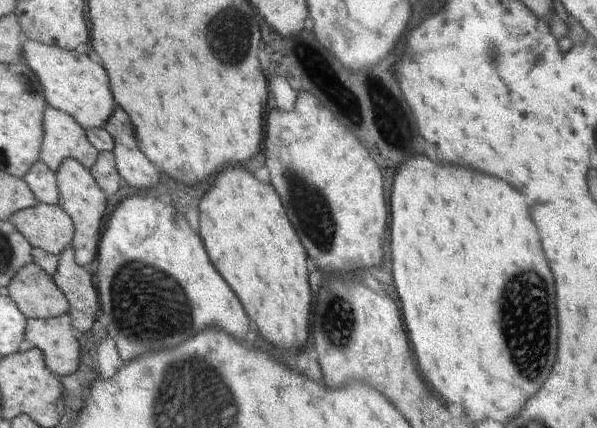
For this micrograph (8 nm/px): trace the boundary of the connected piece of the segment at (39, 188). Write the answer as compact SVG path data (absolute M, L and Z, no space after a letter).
M37 162L25 179L41 202L61 205L58 172L53 171L45 162Z

